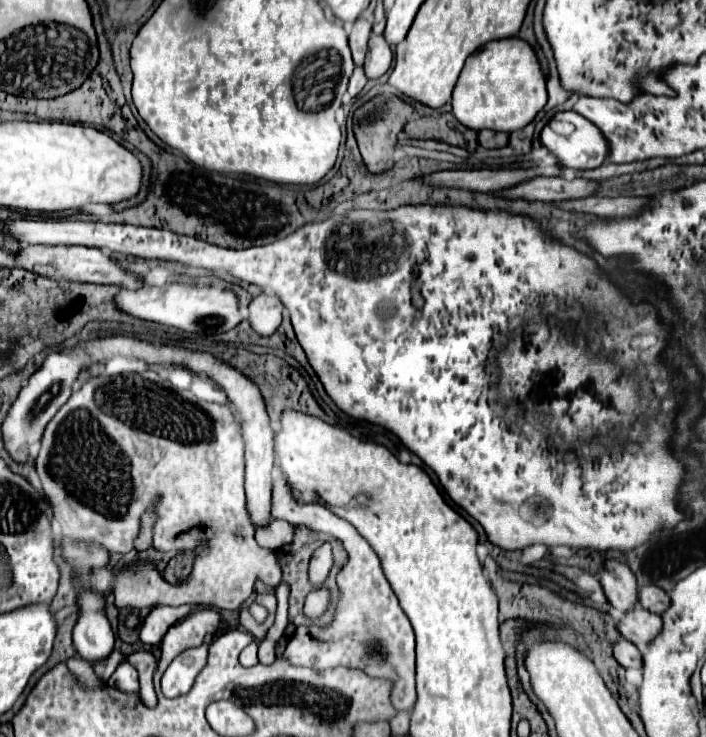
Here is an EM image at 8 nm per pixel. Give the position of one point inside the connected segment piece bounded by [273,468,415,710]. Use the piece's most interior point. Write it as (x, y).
(369, 631)

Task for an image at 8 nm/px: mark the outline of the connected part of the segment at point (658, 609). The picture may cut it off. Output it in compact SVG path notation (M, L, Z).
M643 586L639 588L639 604L653 614L661 614L669 606L669 596L659 586Z

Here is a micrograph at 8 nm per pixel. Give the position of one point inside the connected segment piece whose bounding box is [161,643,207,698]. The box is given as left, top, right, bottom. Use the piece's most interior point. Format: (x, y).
(179, 677)

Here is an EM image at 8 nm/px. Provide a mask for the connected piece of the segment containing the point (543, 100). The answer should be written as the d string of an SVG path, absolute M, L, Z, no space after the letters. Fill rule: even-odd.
M515 36L479 48L479 52L467 58L455 84L451 104L453 116L475 132L485 128L493 132L515 132L525 128L547 104L545 76L531 46Z

